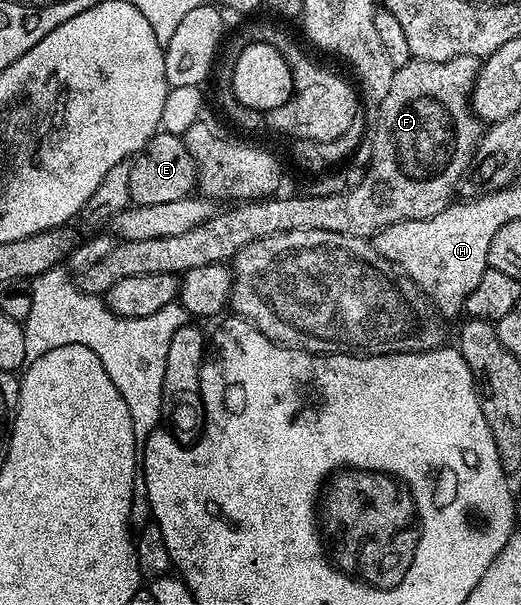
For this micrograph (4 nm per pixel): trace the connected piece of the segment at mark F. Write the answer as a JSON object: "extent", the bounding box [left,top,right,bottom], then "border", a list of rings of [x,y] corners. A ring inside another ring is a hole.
{"extent":[74,55,482,297],"border":[[[467,55],[441,63],[411,58],[401,67],[397,67],[386,98],[374,111],[376,128],[372,131],[372,156],[368,159],[368,168],[365,169],[360,184],[350,188],[345,195],[288,195],[285,199],[269,197],[246,201],[233,206],[236,207],[233,211],[224,211],[221,215],[220,212],[213,214],[212,218],[202,225],[190,229],[190,233],[178,233],[178,237],[117,242],[112,251],[106,253],[106,257],[102,257],[102,261],[94,261],[94,265],[79,271],[74,279],[76,286],[87,295],[104,297],[107,296],[110,285],[115,285],[125,277],[142,277],[142,273],[170,273],[179,276],[190,269],[198,269],[198,265],[227,264],[235,260],[237,251],[268,235],[322,229],[330,233],[368,239],[375,237],[391,223],[434,217],[453,202],[455,195],[452,194],[455,193],[460,178],[470,171],[475,149],[480,144],[482,123],[472,111],[472,87],[480,72],[480,64],[481,60],[477,56]]]}

